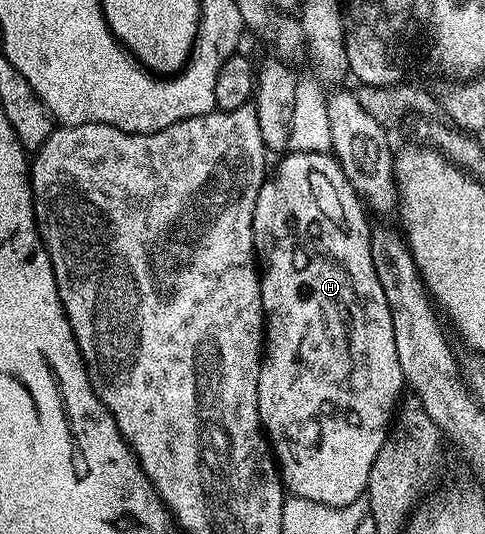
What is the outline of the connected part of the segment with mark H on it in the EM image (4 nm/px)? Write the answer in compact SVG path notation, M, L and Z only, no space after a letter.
M289 151L284 158L273 172L271 169L262 190L258 190L252 227L258 264L262 269L260 289L264 307L264 355L258 374L260 427L266 433L285 489L298 498L310 498L310 502L322 502L326 506L341 508L365 495L370 466L374 466L374 458L378 458L378 450L382 450L384 440L388 437L394 413L401 403L400 391L405 391L406 385L402 366L398 366L398 350L394 350L394 325L390 322L390 306L386 306L386 294L382 294L378 274L374 274L374 258L370 258L372 228L368 224L369 213L365 205L353 190L352 183L341 170L335 155L326 152Z

